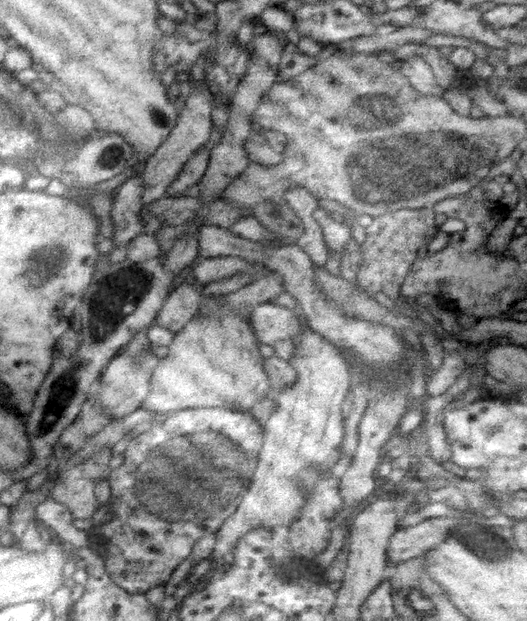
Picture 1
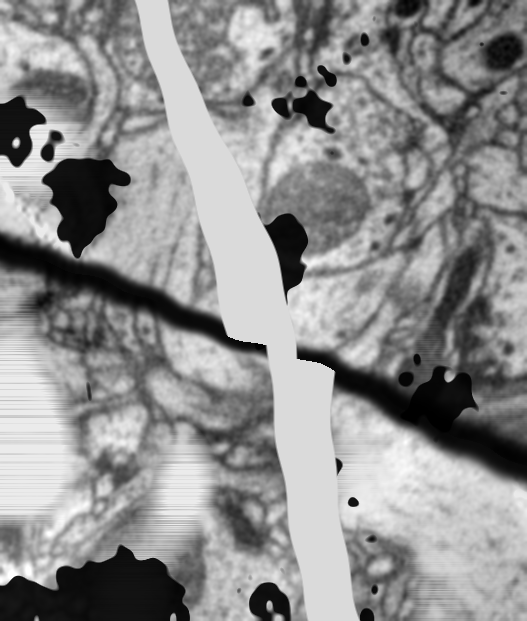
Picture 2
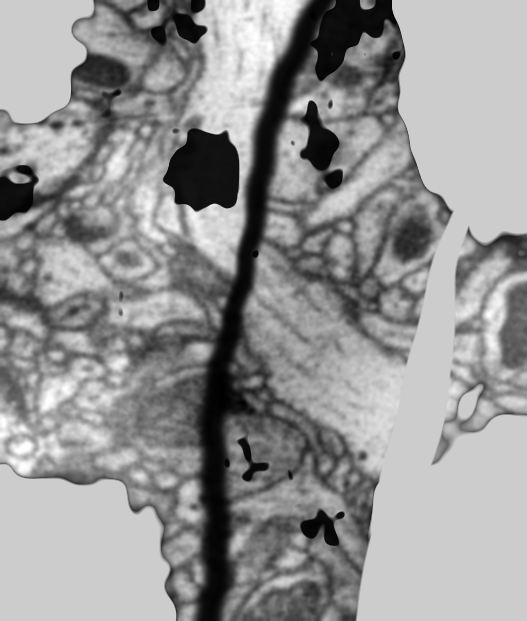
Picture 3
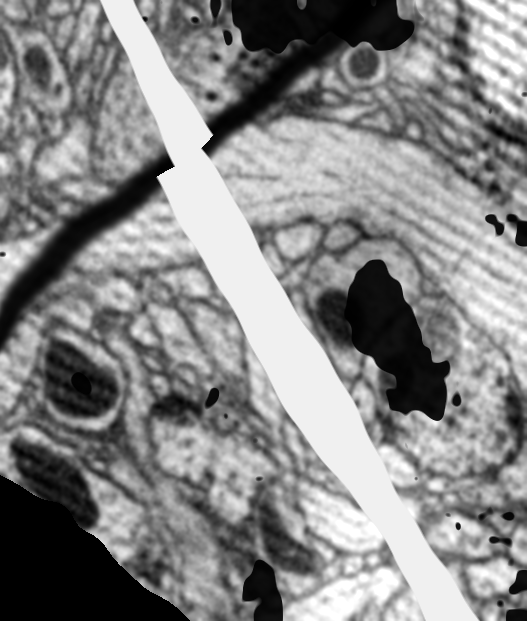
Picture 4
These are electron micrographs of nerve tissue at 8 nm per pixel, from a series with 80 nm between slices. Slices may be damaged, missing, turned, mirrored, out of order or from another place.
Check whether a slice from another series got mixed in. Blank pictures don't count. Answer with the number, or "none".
none

